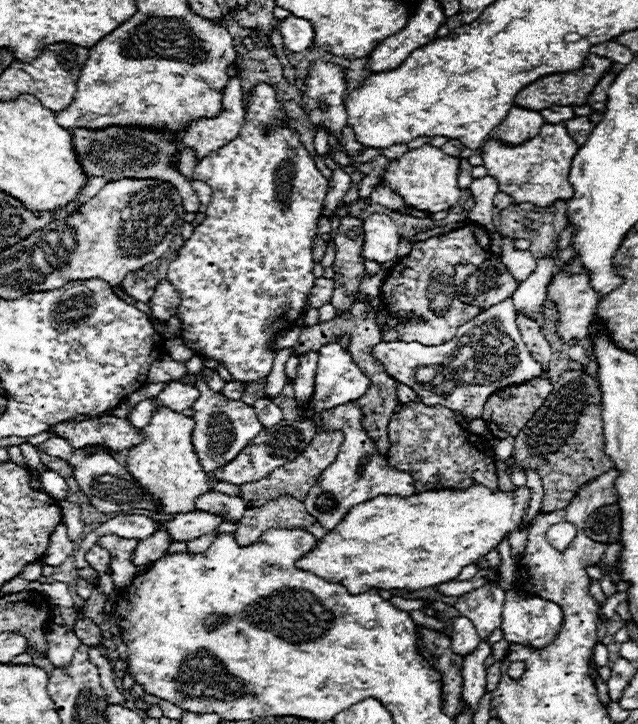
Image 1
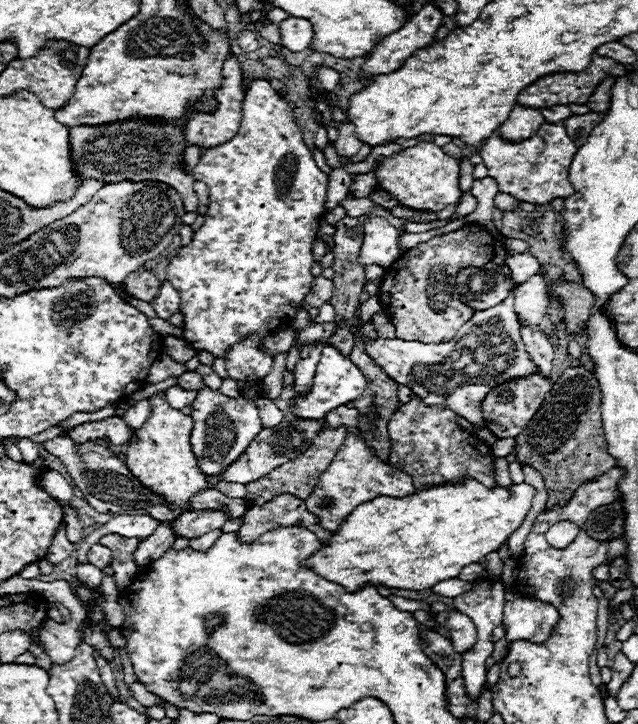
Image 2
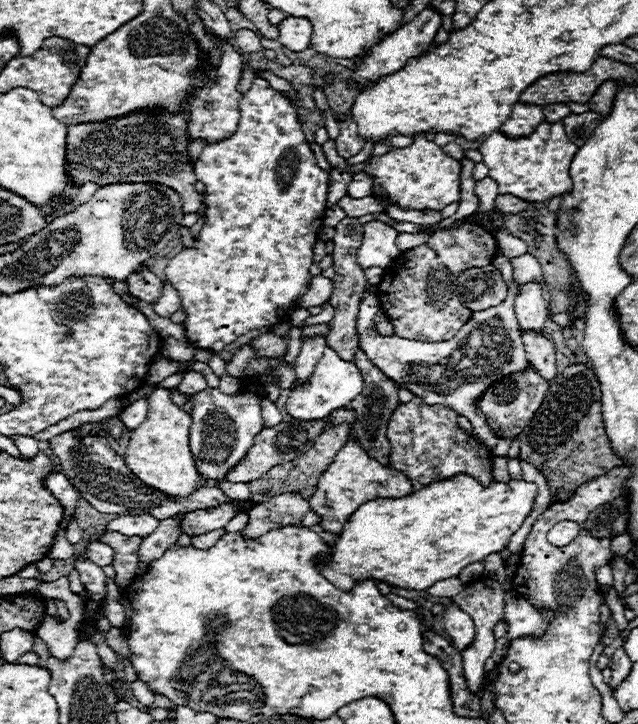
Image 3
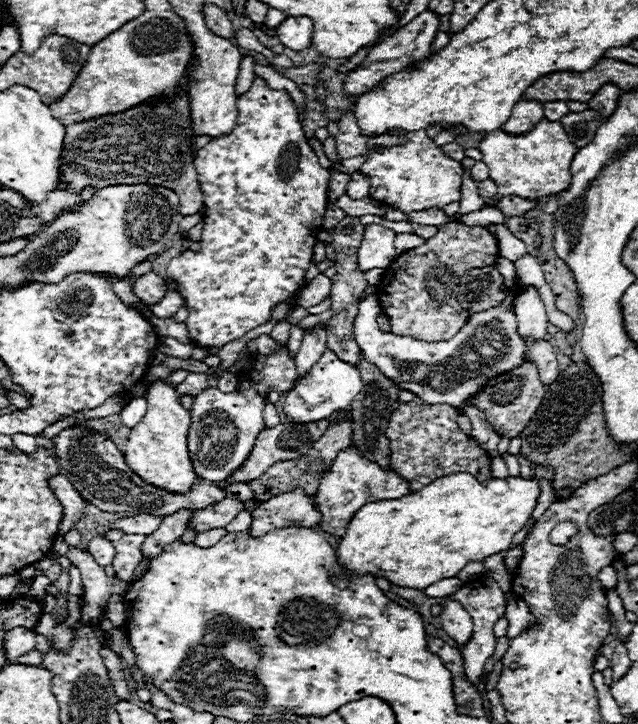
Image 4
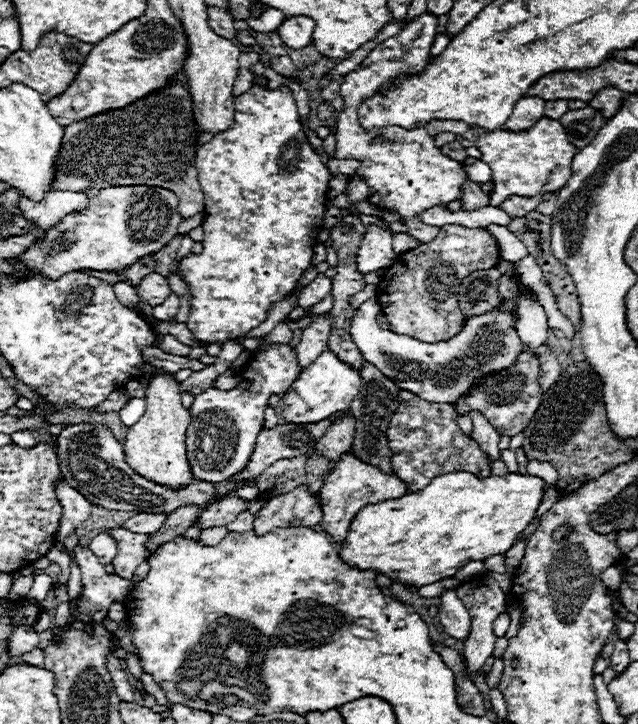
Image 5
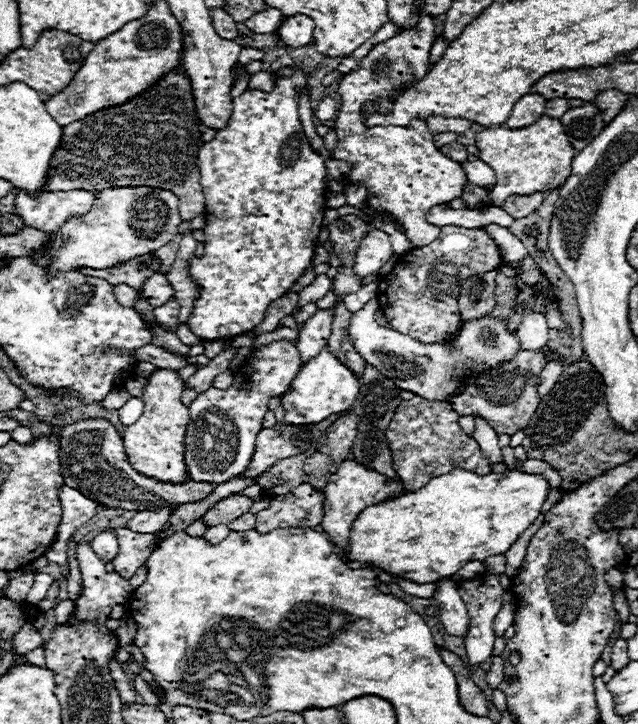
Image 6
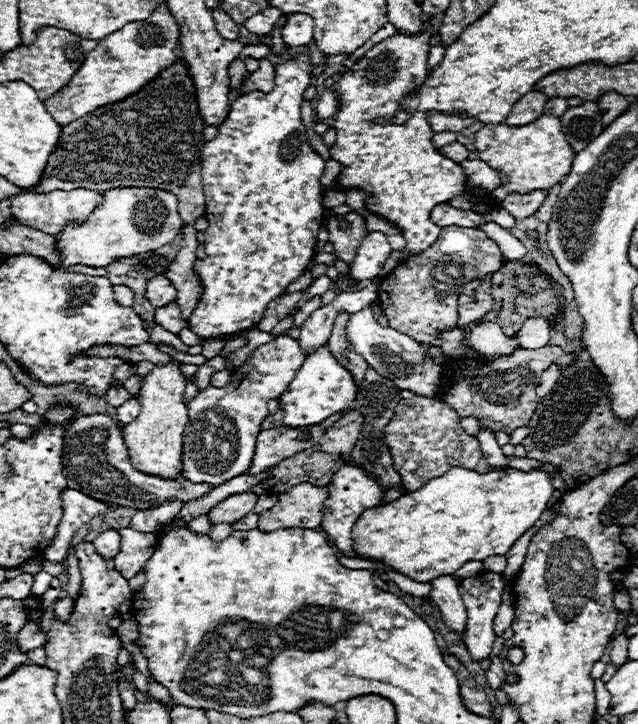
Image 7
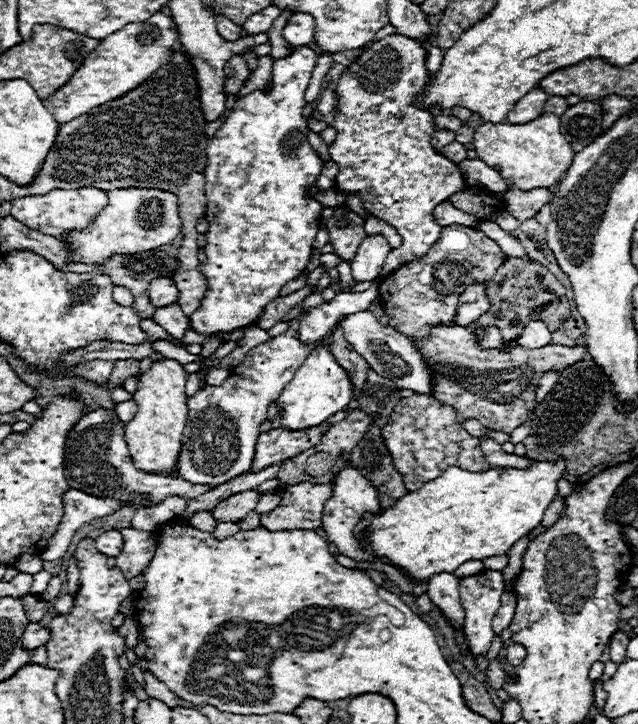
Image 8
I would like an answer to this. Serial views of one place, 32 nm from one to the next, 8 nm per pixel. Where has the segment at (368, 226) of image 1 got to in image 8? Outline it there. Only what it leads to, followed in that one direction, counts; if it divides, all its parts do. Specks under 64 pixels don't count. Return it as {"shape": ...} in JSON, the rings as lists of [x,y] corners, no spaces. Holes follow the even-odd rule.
{"shape":[[[374,234],[368,236],[364,240],[364,244],[360,244],[354,260],[350,262],[352,266],[352,278],[356,282],[364,282],[364,280],[376,280],[380,276],[382,264],[390,254],[390,244],[384,240],[384,236]]]}

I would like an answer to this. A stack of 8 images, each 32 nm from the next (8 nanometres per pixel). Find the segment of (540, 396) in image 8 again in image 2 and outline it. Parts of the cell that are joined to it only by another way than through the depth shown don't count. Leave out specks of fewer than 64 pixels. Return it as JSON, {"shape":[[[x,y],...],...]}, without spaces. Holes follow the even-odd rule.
{"shape":[[[520,324],[520,334],[522,334],[522,340],[528,348],[528,354],[538,364],[540,374],[550,378],[552,358],[554,358],[554,348],[552,348],[550,340],[544,336],[544,332],[540,332],[538,326],[530,326],[530,324],[526,324],[526,326]]]}

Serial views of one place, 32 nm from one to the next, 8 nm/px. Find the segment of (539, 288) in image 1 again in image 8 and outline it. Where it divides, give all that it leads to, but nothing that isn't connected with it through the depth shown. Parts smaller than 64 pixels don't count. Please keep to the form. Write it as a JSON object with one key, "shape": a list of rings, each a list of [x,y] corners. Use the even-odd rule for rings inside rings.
{"shape":[[[532,320],[530,324],[526,324],[526,328],[522,330],[522,334],[518,336],[516,340],[522,348],[528,348],[528,350],[536,350],[536,348],[542,348],[542,346],[548,346],[550,344],[550,330],[544,322],[540,320]]]}

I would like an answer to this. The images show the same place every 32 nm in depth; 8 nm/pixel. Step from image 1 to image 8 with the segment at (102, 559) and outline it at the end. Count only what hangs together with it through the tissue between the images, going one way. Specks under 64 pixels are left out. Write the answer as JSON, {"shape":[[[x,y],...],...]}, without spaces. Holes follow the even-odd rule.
{"shape":[[[110,530],[104,532],[96,538],[96,548],[100,548],[100,552],[104,556],[118,556],[120,548],[122,548],[122,536],[118,530]]]}

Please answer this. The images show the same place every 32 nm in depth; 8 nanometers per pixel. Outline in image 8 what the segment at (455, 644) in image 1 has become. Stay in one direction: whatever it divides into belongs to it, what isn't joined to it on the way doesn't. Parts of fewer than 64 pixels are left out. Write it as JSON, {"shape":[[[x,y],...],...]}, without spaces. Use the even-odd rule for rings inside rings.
{"shape":[[[444,572],[428,580],[428,596],[442,610],[450,626],[464,628],[464,608],[458,594],[458,578],[454,574]]]}

